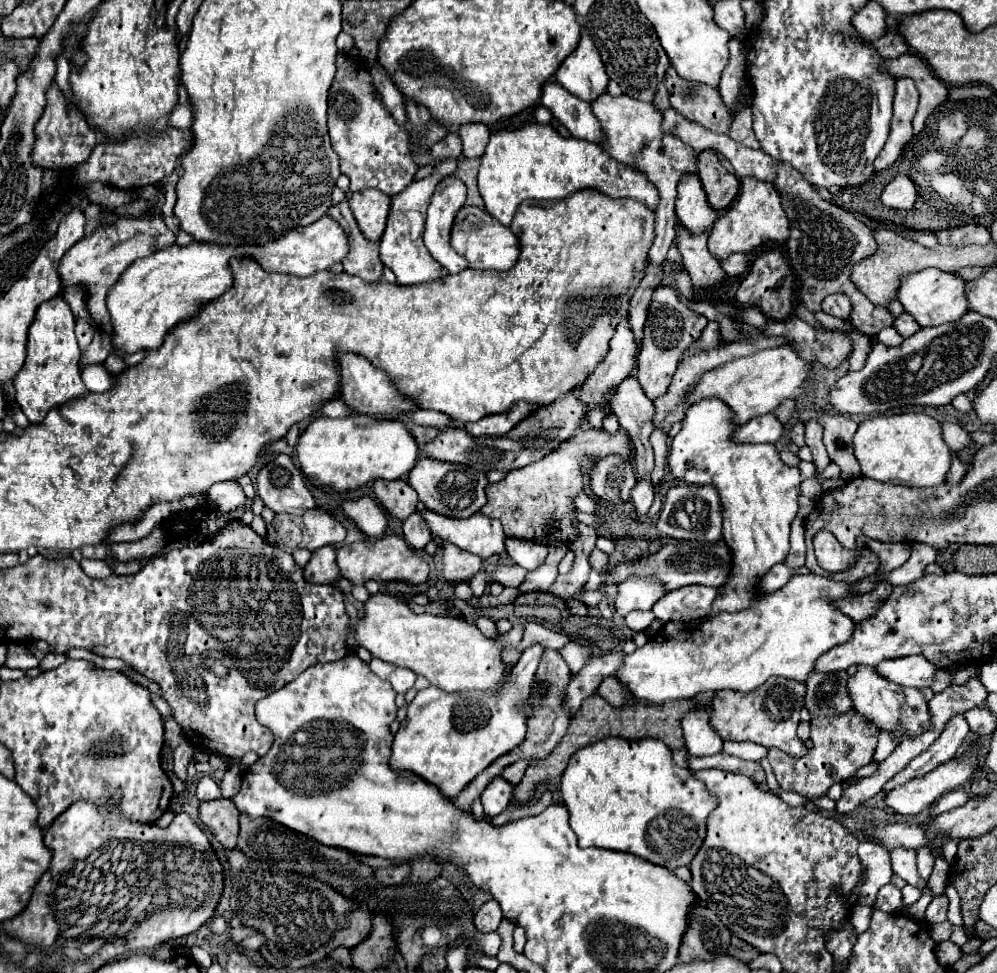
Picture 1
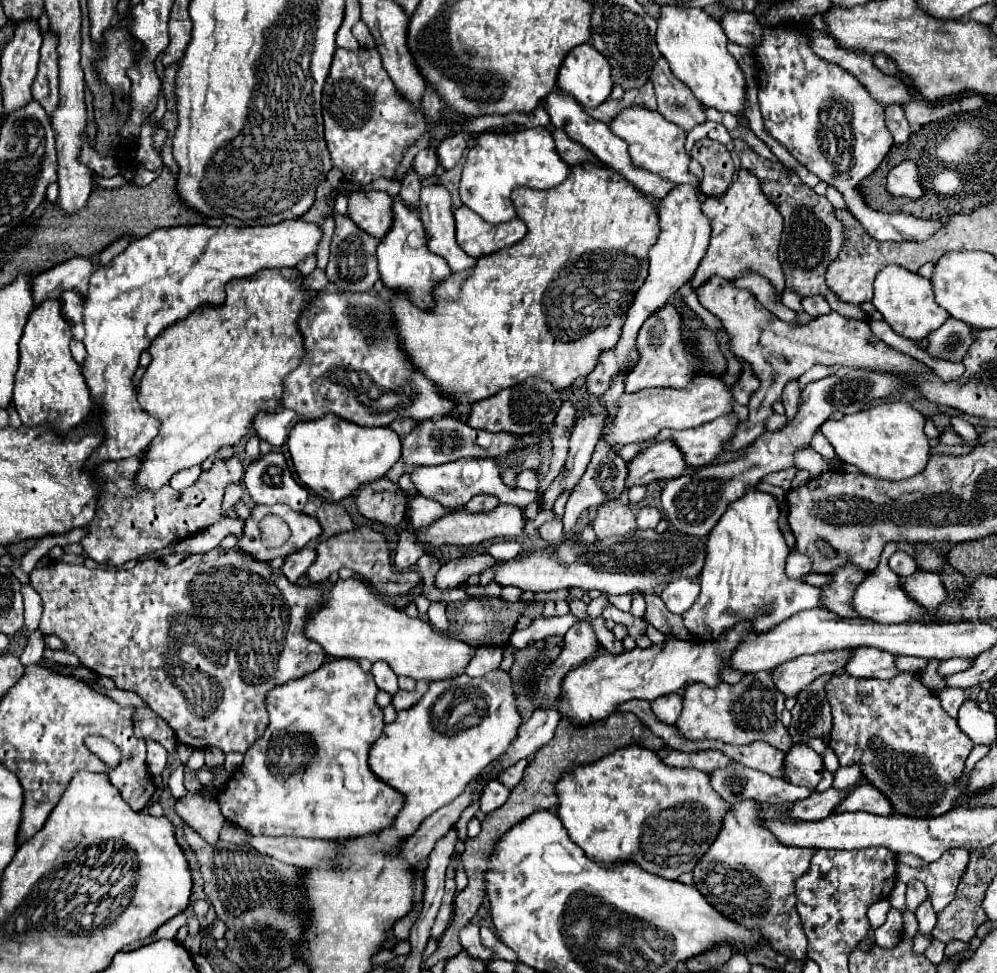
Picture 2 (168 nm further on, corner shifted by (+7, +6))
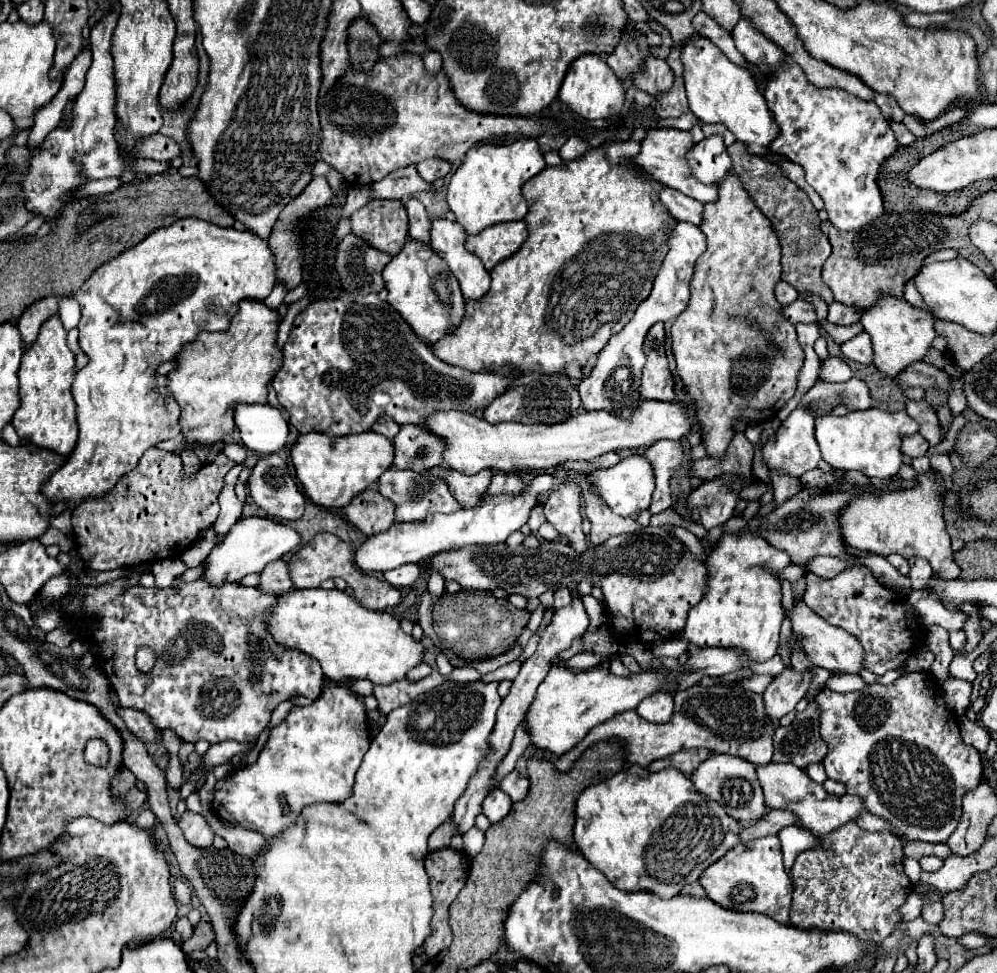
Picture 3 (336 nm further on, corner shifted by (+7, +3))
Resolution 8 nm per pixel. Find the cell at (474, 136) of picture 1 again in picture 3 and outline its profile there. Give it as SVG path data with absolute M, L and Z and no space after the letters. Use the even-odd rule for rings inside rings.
M433 157L433 159L421 161L421 163L417 165L417 169L419 169L421 177L423 177L427 183L431 183L431 181L435 181L435 179L443 179L445 175L449 175L451 169L453 169L453 165L451 165L449 161L443 161L443 159Z

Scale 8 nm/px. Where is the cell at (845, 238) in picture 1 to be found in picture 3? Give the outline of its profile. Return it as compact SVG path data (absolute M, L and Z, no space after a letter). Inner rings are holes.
M735 141L733 145L727 147L727 153L733 159L733 171L737 175L741 175L741 183L751 193L753 201L763 209L763 213L775 225L775 231L777 231L779 243L781 243L781 255L783 255L781 257L783 281L793 285L799 293L817 295L827 305L831 305L833 303L833 293L821 281L821 267L831 253L831 245L829 245L829 239L825 237L825 233L819 227L821 219L819 219L817 209L813 207L811 199L807 197L807 193L803 189L799 189L793 181L789 181L775 163L765 161L765 159L753 155L753 153L749 153L745 143Z

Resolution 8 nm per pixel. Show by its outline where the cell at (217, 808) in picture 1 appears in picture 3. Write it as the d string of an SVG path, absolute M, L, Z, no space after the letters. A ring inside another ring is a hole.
M185 811L179 819L179 827L185 835L185 839L195 845L195 847L211 847L213 845L213 829L209 827L209 821L205 819L205 815L195 813L195 811Z

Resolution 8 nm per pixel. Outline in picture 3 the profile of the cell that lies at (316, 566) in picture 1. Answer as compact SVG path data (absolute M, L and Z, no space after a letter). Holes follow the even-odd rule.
M285 559L273 561L273 565L267 565L261 571L261 581L259 581L259 589L263 591L273 591L277 595L287 593L293 589L293 581L291 581L291 571L289 571L289 563Z

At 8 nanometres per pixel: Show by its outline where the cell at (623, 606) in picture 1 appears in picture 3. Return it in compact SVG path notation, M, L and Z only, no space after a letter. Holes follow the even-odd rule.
M467 665L467 667L457 667L457 669L453 669L453 673L449 675L453 681L479 681L481 679L481 673L475 669L475 667L471 667L471 665Z

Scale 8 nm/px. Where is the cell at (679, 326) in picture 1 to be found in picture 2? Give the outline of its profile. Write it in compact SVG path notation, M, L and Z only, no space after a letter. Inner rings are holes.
M667 304L663 306L659 312L655 312L651 318L645 320L645 324L639 330L639 338L637 338L637 348L639 348L639 364L633 368L625 378L625 392L635 393L643 388L685 388L689 384L689 380L695 376L697 366L703 368L711 368L711 370L721 370L725 368L725 356L719 352L717 348L717 340L715 336L701 326L699 330L699 356L695 352L691 352L685 344L683 338L683 316L679 312L679 308Z

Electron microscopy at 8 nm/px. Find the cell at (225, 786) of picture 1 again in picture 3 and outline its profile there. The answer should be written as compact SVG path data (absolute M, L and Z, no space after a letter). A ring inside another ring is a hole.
M194 790L187 797L187 809L205 815L211 829L217 835L223 835L223 839L229 843L229 849L233 849L235 853L241 853L241 855L247 855L247 857L257 857L267 847L267 839L261 833L247 831L247 829L241 829L237 825L229 825L229 823L221 821L219 816L210 809L203 807L199 800L198 790Z

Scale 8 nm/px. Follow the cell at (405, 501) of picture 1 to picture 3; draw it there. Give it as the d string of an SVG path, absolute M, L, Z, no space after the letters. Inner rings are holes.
M365 489L347 507L347 519L367 535L389 531L395 523L393 501L383 497L377 489Z

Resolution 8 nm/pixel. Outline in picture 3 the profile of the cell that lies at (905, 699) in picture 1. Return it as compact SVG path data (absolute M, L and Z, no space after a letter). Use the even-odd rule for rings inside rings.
M907 673L889 685L873 683L851 693L821 689L815 701L823 711L821 737L829 747L823 759L827 777L845 783L847 793L861 797L871 813L887 819L905 839L945 843L961 817L961 797L981 781L981 755L961 741L959 723L947 711L931 673Z

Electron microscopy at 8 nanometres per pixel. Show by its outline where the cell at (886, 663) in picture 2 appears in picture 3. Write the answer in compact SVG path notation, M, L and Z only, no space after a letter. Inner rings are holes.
M803 601L795 603L795 609L791 613L791 623L793 629L801 629L801 633L805 633L805 637L809 637L809 659L829 671L839 671L839 673L847 673L847 675L859 675L865 669L865 649L861 647L861 643L857 641L857 637L853 637L851 633L829 625L827 621L823 621L821 617L817 617Z

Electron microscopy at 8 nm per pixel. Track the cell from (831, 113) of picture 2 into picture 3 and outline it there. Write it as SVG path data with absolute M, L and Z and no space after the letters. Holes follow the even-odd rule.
M791 55L783 57L781 65L771 75L763 97L779 125L779 135L771 141L773 153L785 155L787 159L799 163L805 169L807 183L825 201L829 221L837 225L839 231L859 231L865 225L879 219L883 215L883 201L881 201L881 193L875 179L877 179L881 163L887 157L891 157L893 151L897 149L897 139L889 127L889 121L883 117L881 109L877 107L877 103L863 101L841 89L815 87L813 83L807 81L805 71L793 61Z

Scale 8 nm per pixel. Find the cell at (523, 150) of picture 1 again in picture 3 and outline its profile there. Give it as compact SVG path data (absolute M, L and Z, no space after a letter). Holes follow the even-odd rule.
M521 137L511 145L491 145L491 143L475 145L473 149L467 151L465 161L459 165L459 169L451 177L451 183L447 187L447 203L467 233L479 233L485 227L501 223L501 221L523 219L527 213L527 205L521 199L521 185L529 181L531 177L535 177L537 173L541 173L545 167L547 163L545 163L543 151L539 149L537 139L531 139L531 137Z

